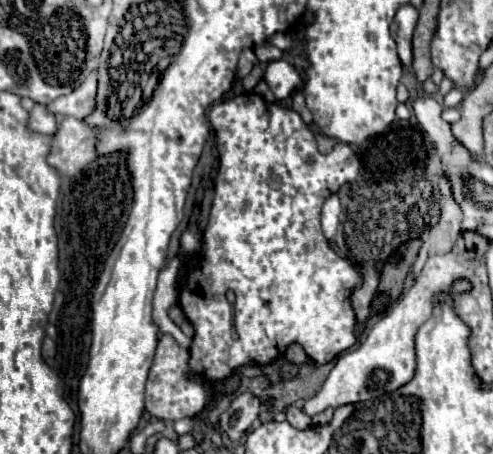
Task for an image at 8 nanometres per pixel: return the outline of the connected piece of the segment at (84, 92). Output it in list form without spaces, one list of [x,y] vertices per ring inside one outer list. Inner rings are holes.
[[[92,72],[72,94],[56,98],[56,102],[46,104],[46,108],[54,116],[72,116],[82,120],[94,110],[94,94],[96,94],[96,72]]]

